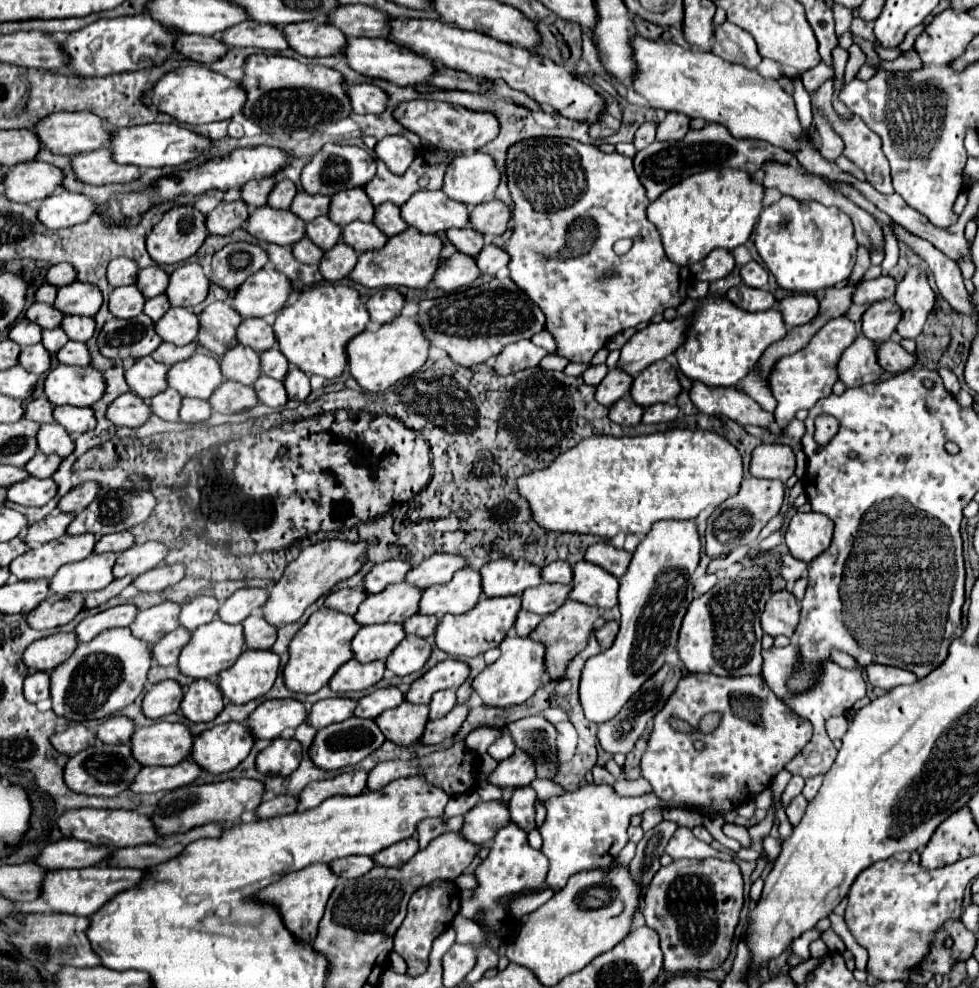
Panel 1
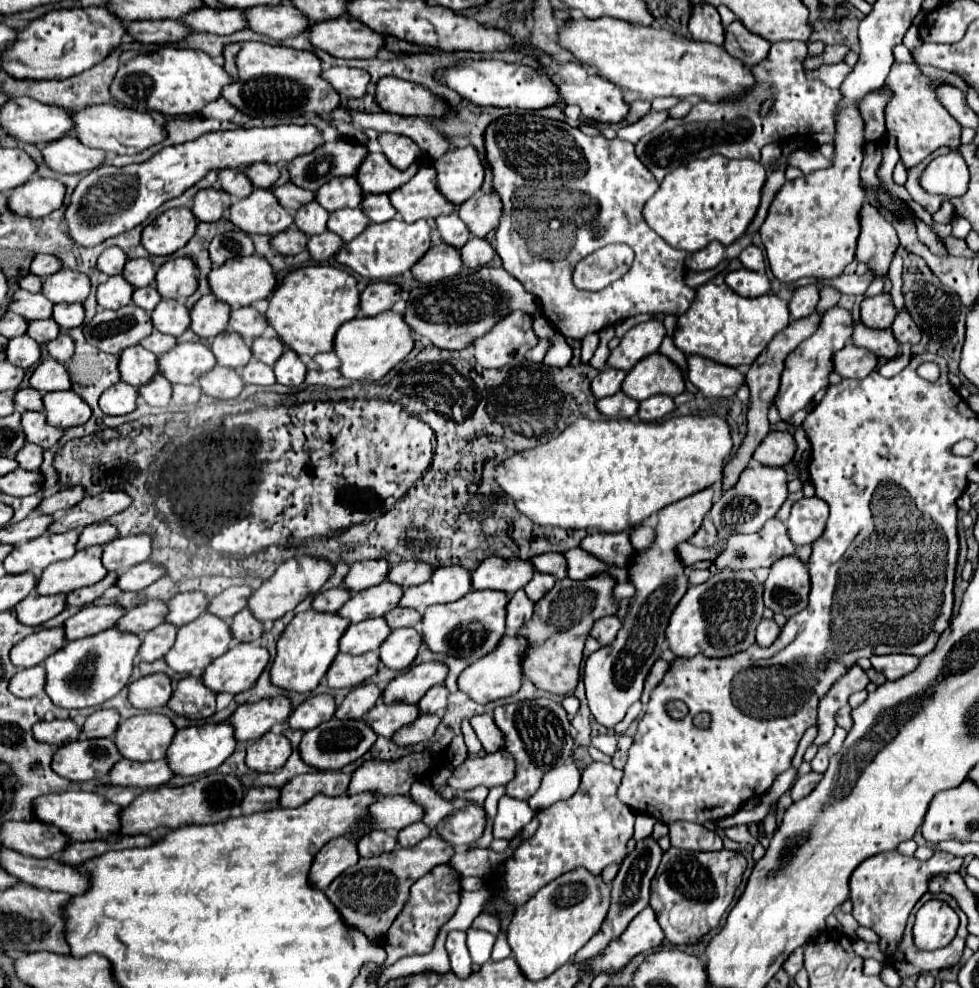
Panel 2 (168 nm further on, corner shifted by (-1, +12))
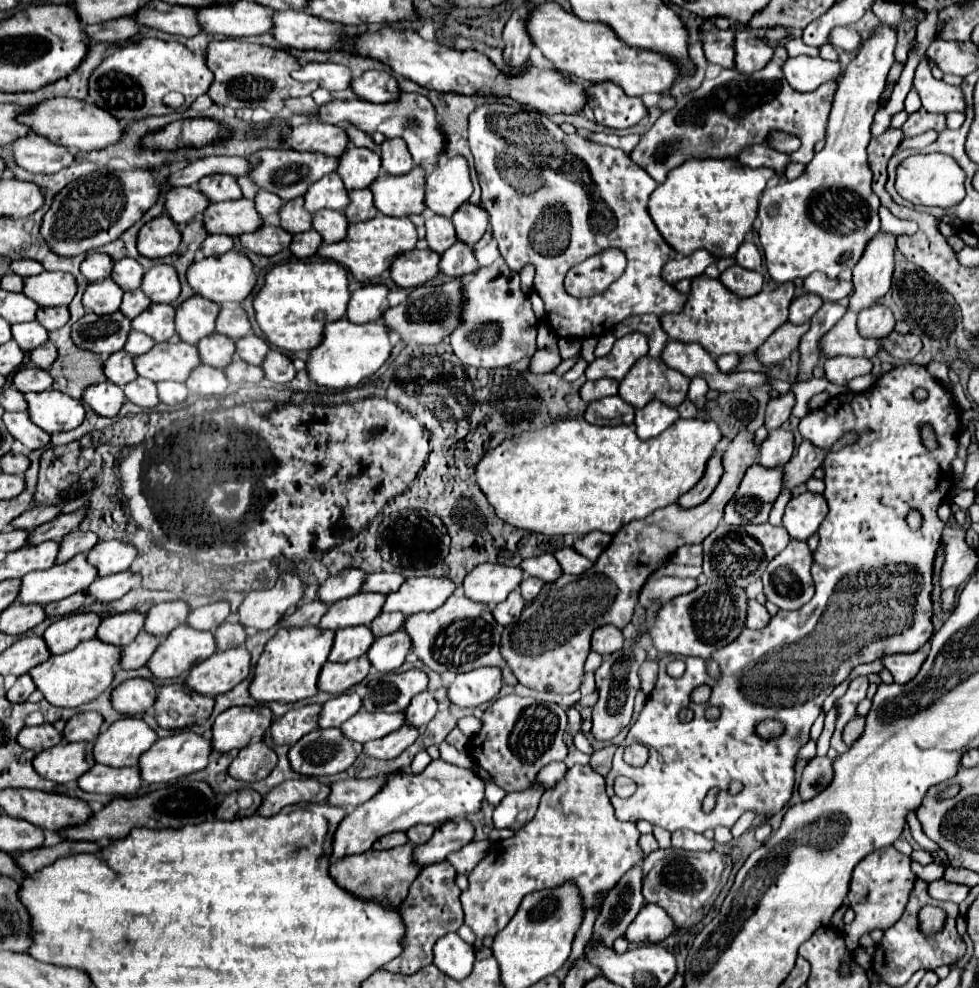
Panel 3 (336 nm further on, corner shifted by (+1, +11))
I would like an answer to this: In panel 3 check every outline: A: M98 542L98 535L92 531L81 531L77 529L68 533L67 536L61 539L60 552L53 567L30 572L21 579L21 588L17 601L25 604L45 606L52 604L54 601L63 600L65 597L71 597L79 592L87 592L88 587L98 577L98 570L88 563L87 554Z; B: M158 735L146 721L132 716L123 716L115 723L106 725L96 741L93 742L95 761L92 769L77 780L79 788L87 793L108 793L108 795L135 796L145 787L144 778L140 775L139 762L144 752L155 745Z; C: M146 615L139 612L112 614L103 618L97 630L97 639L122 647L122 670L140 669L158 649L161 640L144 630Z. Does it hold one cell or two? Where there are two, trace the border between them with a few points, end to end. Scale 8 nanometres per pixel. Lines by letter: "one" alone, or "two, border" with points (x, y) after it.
A: two, border (87, 553), (79, 552), (64, 562), (56, 564)
B: two, border (97, 764), (118, 766), (138, 766)
C: two, border (143, 630), (130, 643), (122, 647)

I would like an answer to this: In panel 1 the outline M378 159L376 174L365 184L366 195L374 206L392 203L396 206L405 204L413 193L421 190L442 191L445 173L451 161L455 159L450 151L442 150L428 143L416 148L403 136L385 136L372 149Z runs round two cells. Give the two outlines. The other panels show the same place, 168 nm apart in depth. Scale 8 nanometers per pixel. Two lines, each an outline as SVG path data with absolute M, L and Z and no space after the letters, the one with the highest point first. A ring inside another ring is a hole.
M385 136L373 147L373 155L376 155L378 161L384 162L387 168L394 174L400 175L413 163L418 149L409 140L403 136Z
M424 143L418 149L413 163L409 165L404 174L394 174L384 162L378 161L374 178L364 186L366 195L369 196L374 206L379 206L383 203L392 203L400 206L405 204L405 201L409 200L410 196L413 196L415 192L421 190L442 191L445 173L447 173L447 168L449 168L451 161L455 157L450 151Z

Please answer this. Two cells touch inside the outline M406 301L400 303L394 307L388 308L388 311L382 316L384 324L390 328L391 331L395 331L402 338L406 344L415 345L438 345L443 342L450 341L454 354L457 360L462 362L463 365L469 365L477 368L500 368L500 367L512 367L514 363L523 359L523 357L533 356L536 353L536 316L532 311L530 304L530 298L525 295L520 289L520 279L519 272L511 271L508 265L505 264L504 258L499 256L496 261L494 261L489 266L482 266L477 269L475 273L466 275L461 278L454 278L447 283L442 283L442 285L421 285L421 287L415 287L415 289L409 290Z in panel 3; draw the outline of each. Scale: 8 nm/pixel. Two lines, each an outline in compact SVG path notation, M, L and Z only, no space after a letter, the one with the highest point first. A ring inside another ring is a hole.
M499 256L489 266L482 266L475 273L466 275L462 279L464 297L467 304L463 307L463 324L455 329L450 338L450 344L463 365L477 368L512 367L523 357L536 353L536 316L532 311L530 298L520 289L519 272L511 271L505 264L504 258Z
M454 278L442 285L421 285L409 290L406 301L382 316L384 324L395 331L406 344L438 345L450 341L452 333L463 324L463 307L467 304L461 278Z

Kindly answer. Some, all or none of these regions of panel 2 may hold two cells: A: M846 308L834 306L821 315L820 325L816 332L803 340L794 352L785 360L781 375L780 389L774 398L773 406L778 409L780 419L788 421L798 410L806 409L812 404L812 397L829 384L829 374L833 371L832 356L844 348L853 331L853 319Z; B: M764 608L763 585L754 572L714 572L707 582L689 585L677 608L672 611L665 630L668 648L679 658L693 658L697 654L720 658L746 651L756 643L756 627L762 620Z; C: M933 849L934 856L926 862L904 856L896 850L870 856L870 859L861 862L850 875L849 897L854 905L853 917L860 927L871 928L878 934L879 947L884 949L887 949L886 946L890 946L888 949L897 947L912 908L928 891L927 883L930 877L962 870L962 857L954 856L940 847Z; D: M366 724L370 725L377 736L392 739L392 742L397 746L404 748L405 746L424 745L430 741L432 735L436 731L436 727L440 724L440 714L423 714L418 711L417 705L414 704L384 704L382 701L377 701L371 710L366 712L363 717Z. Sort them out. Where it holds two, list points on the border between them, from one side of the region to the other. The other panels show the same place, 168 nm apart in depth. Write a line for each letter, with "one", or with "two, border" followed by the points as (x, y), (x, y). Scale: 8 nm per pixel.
A: one
B: one
C: one
D: two, border (420, 714), (409, 723), (403, 725), (392, 738)

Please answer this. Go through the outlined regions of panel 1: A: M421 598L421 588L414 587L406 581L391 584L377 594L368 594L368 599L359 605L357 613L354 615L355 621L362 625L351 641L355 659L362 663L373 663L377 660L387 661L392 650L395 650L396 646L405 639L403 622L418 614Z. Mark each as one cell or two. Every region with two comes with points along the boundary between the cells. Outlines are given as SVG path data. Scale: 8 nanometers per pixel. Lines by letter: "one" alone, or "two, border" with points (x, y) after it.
A: two, border (402, 623), (385, 622), (362, 626)

